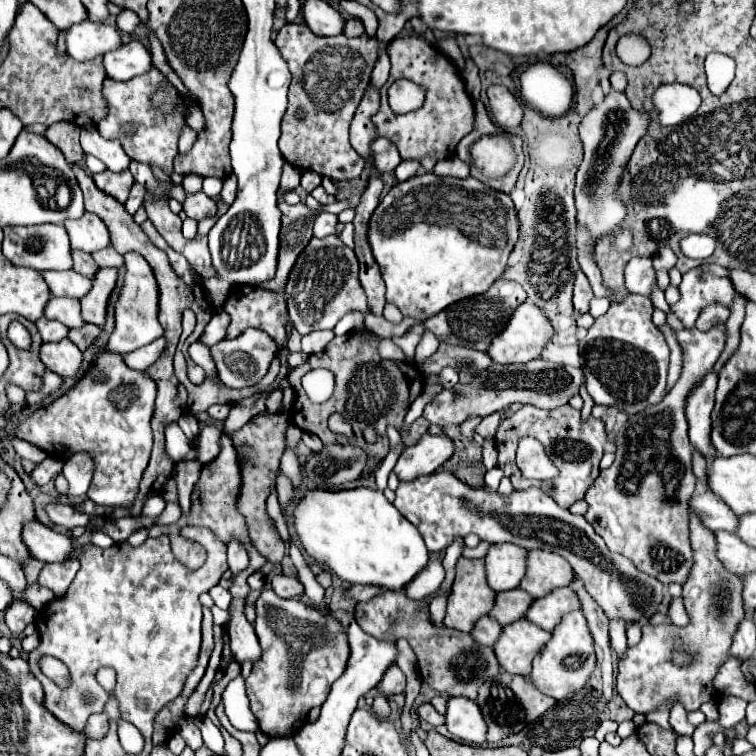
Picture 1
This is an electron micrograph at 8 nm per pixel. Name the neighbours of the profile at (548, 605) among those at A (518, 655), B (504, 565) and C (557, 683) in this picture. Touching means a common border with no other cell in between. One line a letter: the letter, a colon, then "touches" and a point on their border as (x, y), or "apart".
A: touches (537, 625)
B: apart
C: touches (562, 617)

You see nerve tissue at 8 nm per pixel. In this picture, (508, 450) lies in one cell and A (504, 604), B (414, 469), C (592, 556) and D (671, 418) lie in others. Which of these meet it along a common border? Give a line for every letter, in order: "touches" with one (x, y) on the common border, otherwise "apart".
A: apart
B: apart
C: touches (545, 493)
D: touches (591, 484)

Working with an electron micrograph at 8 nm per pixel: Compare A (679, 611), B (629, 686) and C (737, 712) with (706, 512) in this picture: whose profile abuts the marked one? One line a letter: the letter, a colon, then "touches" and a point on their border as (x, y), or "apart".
A: apart
B: touches (701, 522)
C: apart

